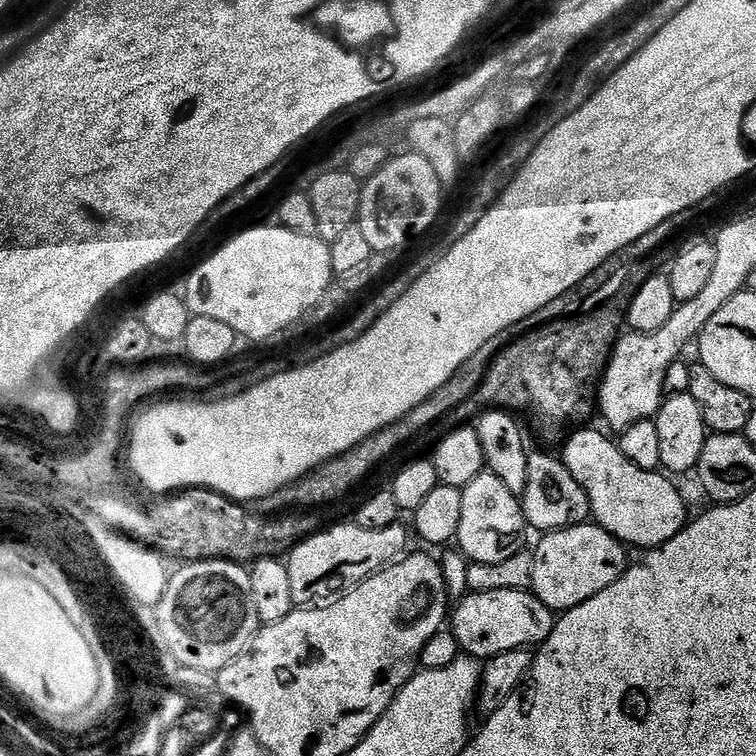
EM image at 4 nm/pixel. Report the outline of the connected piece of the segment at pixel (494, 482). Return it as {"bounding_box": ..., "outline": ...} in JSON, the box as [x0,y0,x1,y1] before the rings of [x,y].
{"bounding_box":[455,470,526,564],"outline":[[[487,470],[480,472],[474,482],[462,489],[462,519],[458,526],[455,543],[473,564],[506,562],[514,554],[525,551],[524,532],[526,521],[521,497],[503,484],[502,478]]]}

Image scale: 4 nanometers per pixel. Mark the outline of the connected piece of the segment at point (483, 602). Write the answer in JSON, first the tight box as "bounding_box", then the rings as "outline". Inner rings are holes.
{"bounding_box":[450,590,557,662],"outline":[[[490,590],[465,595],[460,605],[450,612],[450,630],[460,643],[461,653],[481,662],[487,662],[493,656],[539,646],[550,638],[557,617],[537,596],[528,590]]]}

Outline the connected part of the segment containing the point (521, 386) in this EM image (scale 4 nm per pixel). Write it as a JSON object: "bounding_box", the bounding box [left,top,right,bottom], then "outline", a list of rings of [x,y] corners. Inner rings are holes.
{"bounding_box":[442,258,658,437],"outline":[[[652,258],[633,263],[623,277],[625,280],[620,293],[609,304],[604,304],[593,312],[588,310],[566,320],[555,320],[551,326],[535,329],[509,344],[489,366],[479,390],[466,402],[459,404],[455,410],[446,413],[442,421],[443,431],[449,433],[456,428],[463,428],[469,422],[475,421],[485,410],[511,410],[513,413],[521,414],[520,412],[526,411],[527,408],[536,415],[536,420],[540,423],[540,432],[544,436],[563,437],[569,430],[587,425],[584,423],[591,418],[592,412],[594,416],[597,411],[598,389],[612,360],[612,351],[616,349],[616,344],[625,331],[630,302],[634,302],[640,287],[651,276],[657,275],[657,272],[658,268]]]}

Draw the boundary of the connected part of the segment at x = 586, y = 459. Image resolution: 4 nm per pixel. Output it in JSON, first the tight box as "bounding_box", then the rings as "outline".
{"bounding_box":[562,430,690,550],"outline":[[[576,430],[567,437],[562,459],[578,486],[586,490],[592,507],[591,519],[614,539],[633,549],[651,550],[670,542],[690,520],[683,494],[668,481],[671,479],[663,471],[651,472],[634,466],[613,437],[611,440],[600,432],[584,431],[588,430]]]}

